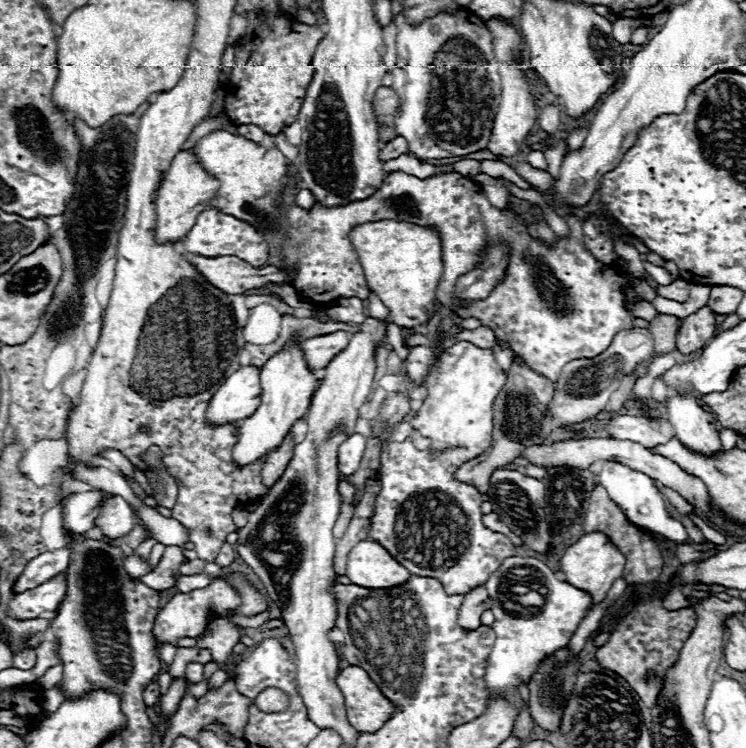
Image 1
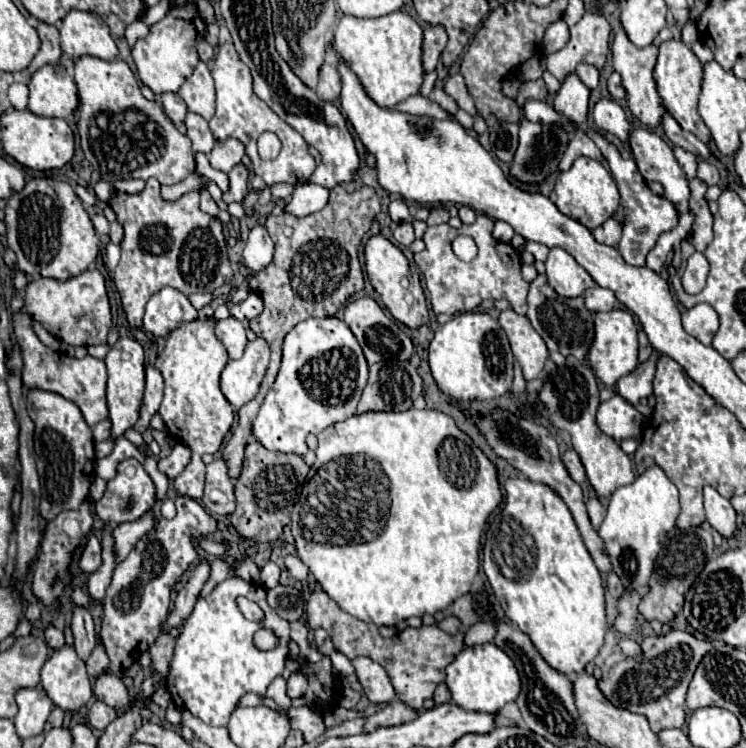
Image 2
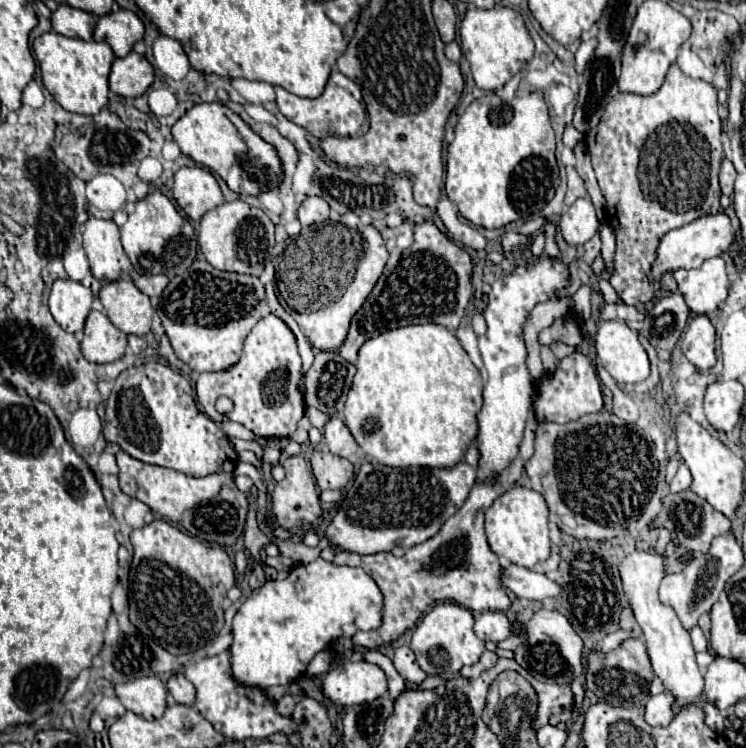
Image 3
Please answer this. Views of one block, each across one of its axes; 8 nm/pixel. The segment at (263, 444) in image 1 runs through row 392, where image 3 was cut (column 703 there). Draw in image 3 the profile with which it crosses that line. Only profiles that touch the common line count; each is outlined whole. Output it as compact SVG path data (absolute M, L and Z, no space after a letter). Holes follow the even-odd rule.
M718 258L706 260L700 268L674 270L678 290L686 298L688 308L694 314L714 314L718 304L726 300L730 280L726 272L726 262Z

